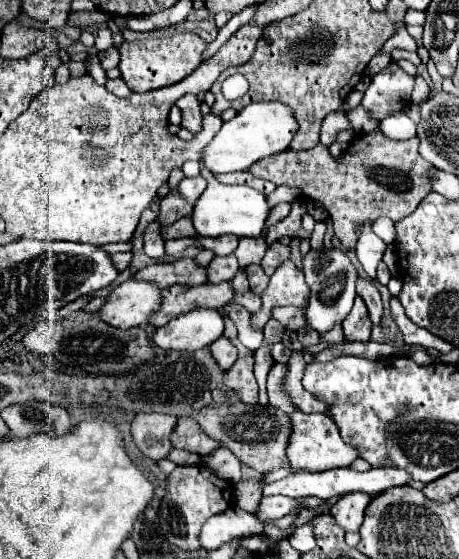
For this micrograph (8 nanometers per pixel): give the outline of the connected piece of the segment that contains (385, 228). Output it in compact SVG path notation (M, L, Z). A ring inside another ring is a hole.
M377 218L375 222L373 222L373 232L385 242L385 244L393 244L393 240L395 240L395 226L393 226L393 220L389 220L389 218Z

